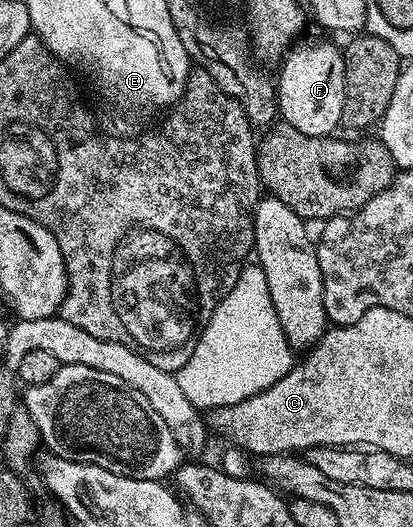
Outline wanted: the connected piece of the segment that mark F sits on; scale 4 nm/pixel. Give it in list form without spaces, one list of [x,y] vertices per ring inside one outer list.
[[[301,43],[286,52],[276,74],[278,114],[300,133],[334,135],[342,122],[346,96],[343,48],[334,43]]]

